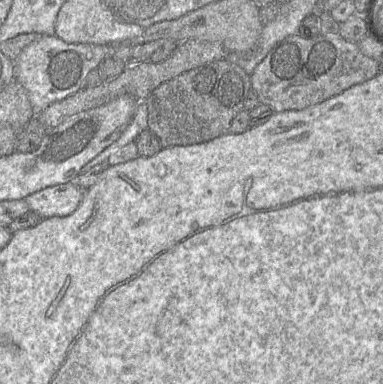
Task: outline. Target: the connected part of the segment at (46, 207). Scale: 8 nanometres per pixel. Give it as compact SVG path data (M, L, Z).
M72 182L60 183L28 195L24 200L29 210L39 214L42 219L65 217L78 208L85 189Z

